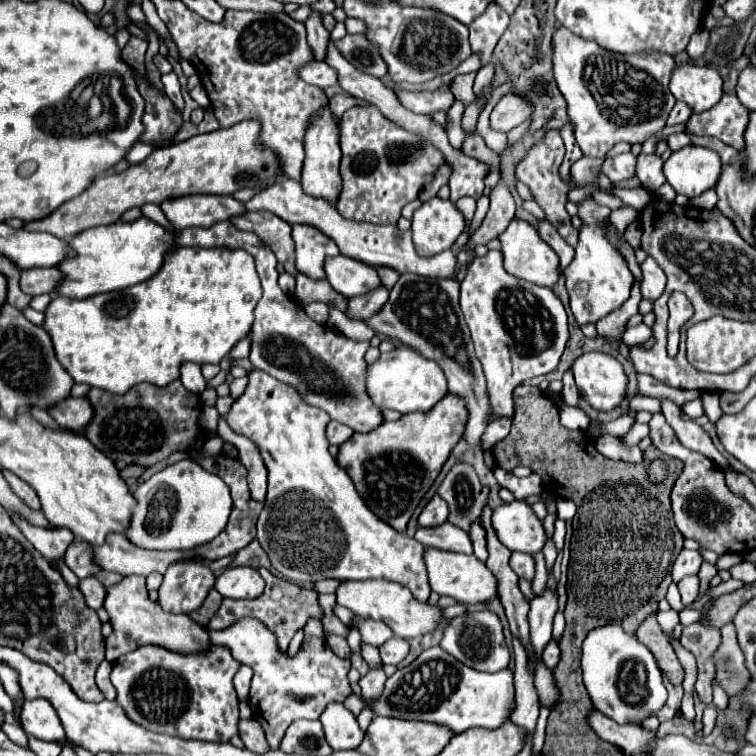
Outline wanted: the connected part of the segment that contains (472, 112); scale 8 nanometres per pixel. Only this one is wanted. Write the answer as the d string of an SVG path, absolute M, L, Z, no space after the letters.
M473 102L471 106L465 108L465 114L463 114L463 128L465 130L473 130L475 128L479 112L481 112L481 104L477 104L477 102Z

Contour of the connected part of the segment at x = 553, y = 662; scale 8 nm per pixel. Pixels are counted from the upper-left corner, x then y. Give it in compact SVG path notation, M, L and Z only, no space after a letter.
M551 640L544 648L542 659L549 669L555 668L559 662L559 646L555 640Z

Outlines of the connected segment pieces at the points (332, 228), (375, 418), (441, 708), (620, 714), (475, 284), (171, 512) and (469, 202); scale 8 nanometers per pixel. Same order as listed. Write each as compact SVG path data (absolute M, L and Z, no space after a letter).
M283 178L281 182L265 188L261 194L253 196L247 202L247 210L267 210L277 214L279 218L283 218L289 224L311 224L315 228L319 228L323 234L327 234L329 238L333 238L339 246L339 252L361 260L369 266L389 266L395 268L399 274L405 272L413 272L419 276L431 276L431 278L453 278L453 270L457 266L457 256L453 254L453 250L445 250L443 254L435 254L431 258L419 258L413 238L411 238L411 230L401 232L397 230L395 224L391 226L375 226L369 222L347 222L345 218L341 218L337 214L337 210L319 198L307 196L301 188L299 182L291 180L291 178Z
M147 204L141 208L143 216L149 220L161 224L167 232L173 234L177 246L201 246L201 248L243 248L251 252L255 258L255 266L263 284L263 298L259 300L255 308L255 322L251 328L251 364L269 376L277 378L279 382L285 382L293 386L303 400L307 400L311 406L317 406L325 410L331 420L337 420L341 424L347 424L355 432L371 432L377 426L383 424L381 410L371 404L371 398L367 398L365 388L365 376L367 376L367 362L365 352L369 348L369 342L355 342L349 340L343 334L337 334L329 326L317 324L315 320L307 318L301 304L291 294L281 292L277 284L277 258L255 234L241 232L231 222L219 222L211 228L183 228L177 230L165 220L165 214L159 206Z
M441 646L423 650L409 666L387 678L383 694L371 700L375 716L431 722L459 734L469 728L499 728L515 706L513 673L509 668L485 674L467 668Z
M609 624L609 626L595 628L587 634L587 638L583 640L581 668L583 668L583 682L587 686L587 692L593 700L595 710L603 712L605 716L609 716L611 720L615 720L619 724L629 724L629 722L643 720L643 718L655 714L667 700L667 690L661 682L661 670L659 670L651 650L645 644L641 644L635 638L635 634L625 632L621 626Z
M489 250L483 258L475 258L467 266L465 280L461 282L461 310L475 342L475 354L483 364L493 418L513 416L513 398L511 398L513 390L529 378L553 372L559 364L559 358L565 350L565 342L569 338L565 308L551 288L535 286L531 282L507 274L503 268L503 252Z
M181 460L155 472L139 484L135 498L137 506L133 508L131 526L125 536L149 550L195 550L223 532L233 508L229 486L195 460Z
M462 197L457 202L457 208L463 212L467 224L471 223L471 220L474 216L474 208L476 209L476 200L471 197Z

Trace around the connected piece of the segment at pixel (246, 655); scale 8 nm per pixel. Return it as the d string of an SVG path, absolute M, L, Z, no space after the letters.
M241 618L235 624L219 630L219 632L209 632L211 642L219 644L219 646L227 646L233 654L235 660L239 660L241 664L247 664L253 668L253 680L251 680L251 692L249 692L249 706L253 710L253 718L257 722L261 722L263 730L265 730L265 738L269 742L269 748L277 750L279 742L283 740L283 734L287 730L287 726L295 720L317 720L321 716L321 712L325 710L325 706L329 702L343 702L349 694L351 694L351 686L347 682L347 674L351 670L351 660L347 658L339 658L323 638L307 638L303 640L299 652L291 658L289 652L283 652L277 646L277 636L267 630L267 626L263 626L263 622L259 622L257 618Z

